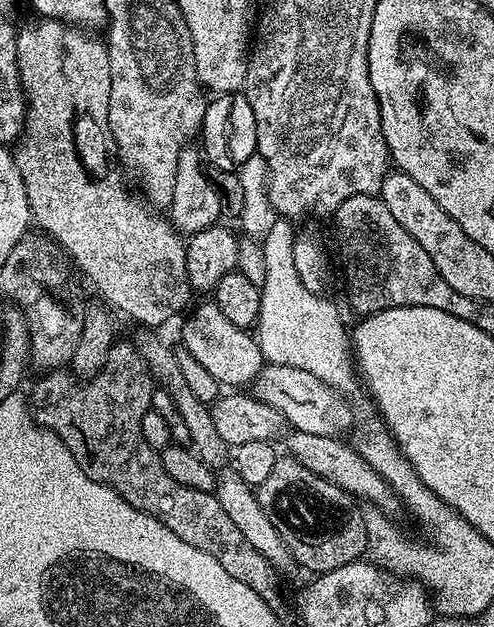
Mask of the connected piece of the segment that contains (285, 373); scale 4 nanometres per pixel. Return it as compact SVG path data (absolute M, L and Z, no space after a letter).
M268 363L253 383L253 394L265 405L273 406L283 414L296 432L338 437L351 422L351 412L343 401L346 399L336 389L327 387L310 371L291 367L290 364Z

